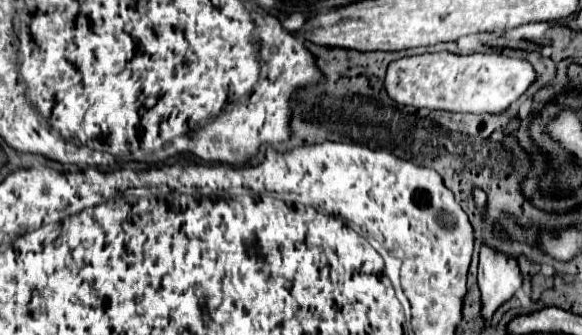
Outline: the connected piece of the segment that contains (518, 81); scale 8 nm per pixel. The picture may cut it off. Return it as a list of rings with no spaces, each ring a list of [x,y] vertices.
[[[425,52],[405,56],[389,64],[385,76],[387,94],[407,106],[435,108],[469,114],[501,114],[535,82],[535,70],[527,58],[511,58],[505,54],[445,54]]]

